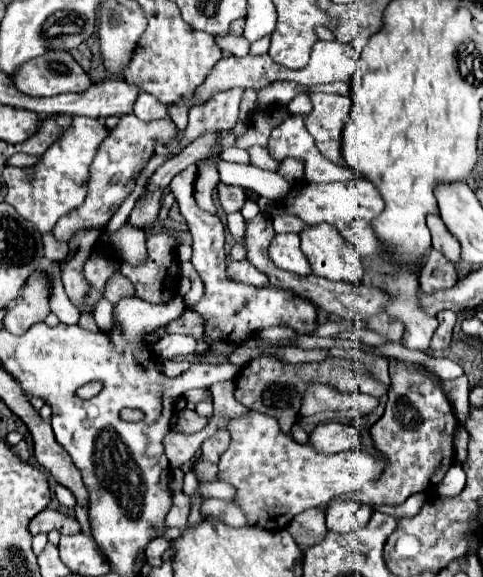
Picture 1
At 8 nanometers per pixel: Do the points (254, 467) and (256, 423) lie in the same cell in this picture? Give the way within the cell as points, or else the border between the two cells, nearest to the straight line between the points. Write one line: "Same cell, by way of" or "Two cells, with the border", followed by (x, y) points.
Same cell, by way of (248, 458)

